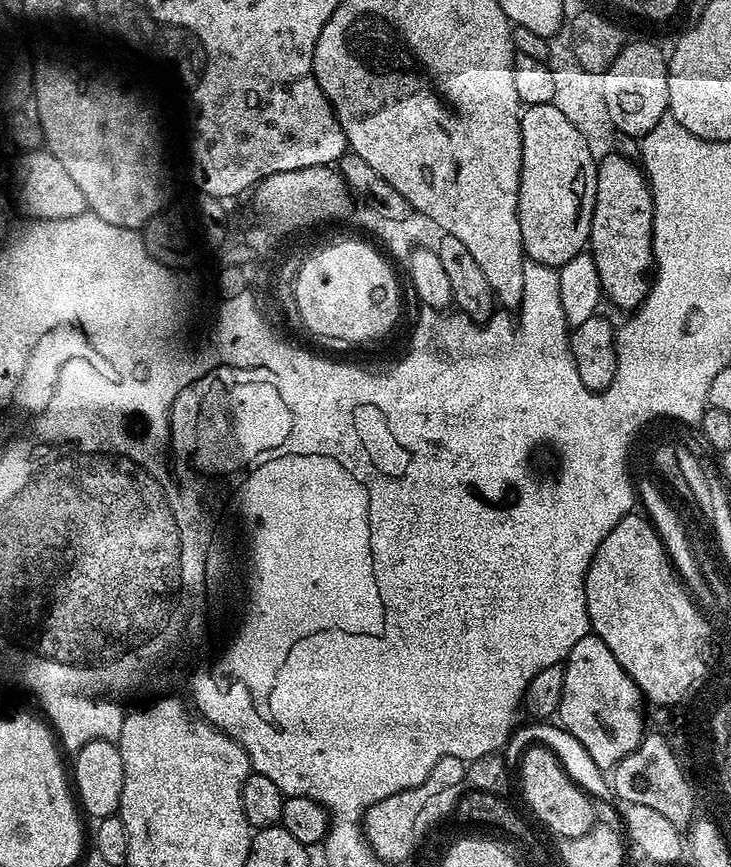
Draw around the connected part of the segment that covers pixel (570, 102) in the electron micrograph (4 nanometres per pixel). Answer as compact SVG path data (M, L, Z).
M571 31L555 32L553 36L548 37L548 45L550 54L546 63L554 74L552 103L558 106L558 110L562 110L562 114L566 114L566 118L570 118L570 122L574 122L574 126L578 126L578 130L590 146L590 154L595 160L600 161L603 156L609 156L613 152L616 134L616 127L610 118L610 109L606 106L606 93L602 91L602 75L586 70L578 62L574 54Z

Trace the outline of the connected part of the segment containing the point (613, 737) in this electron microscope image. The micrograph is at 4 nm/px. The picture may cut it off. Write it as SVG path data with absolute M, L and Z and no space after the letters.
M595 634L579 640L563 666L565 682L558 711L559 727L565 728L584 747L586 754L594 758L601 770L615 769L646 735L646 701L640 694L640 688L630 674L618 666L618 658L610 654L610 646L606 646L606 642Z

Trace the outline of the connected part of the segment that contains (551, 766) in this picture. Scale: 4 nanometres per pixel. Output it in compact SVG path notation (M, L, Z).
M533 746L521 756L524 757L518 760L518 766L522 770L523 780L528 784L530 799L538 809L538 817L543 817L548 826L556 827L557 834L567 837L586 834L596 827L598 817L595 806L597 805L593 797L575 784L560 763L560 759L549 748Z

